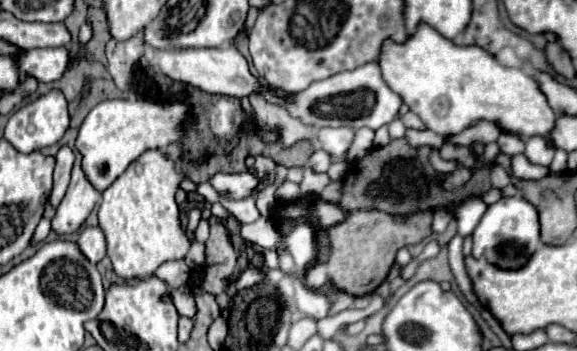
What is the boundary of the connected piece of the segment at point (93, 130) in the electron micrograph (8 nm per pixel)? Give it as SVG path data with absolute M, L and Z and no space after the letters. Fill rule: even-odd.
M101 101L83 119L75 151L81 155L81 169L85 179L97 189L105 191L127 167L147 149L165 149L169 143L179 141L183 135L183 123L189 119L189 107L183 101L177 103L153 103L153 101Z

